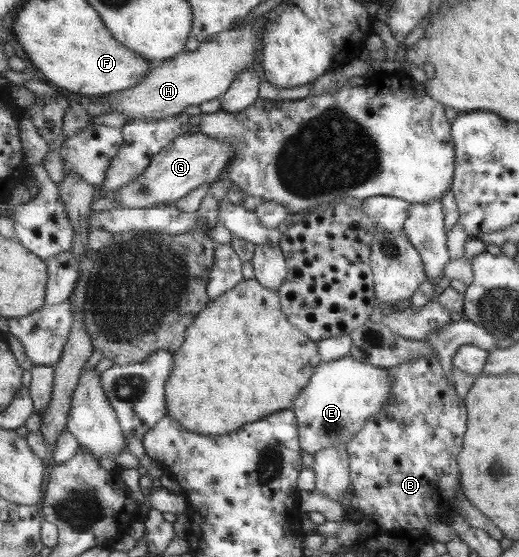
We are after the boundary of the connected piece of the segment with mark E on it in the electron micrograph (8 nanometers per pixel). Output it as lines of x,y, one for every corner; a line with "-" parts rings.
350,355
339,361
319,363
311,382
302,389
291,407
300,425
301,449
316,454
331,446
347,445
366,421
385,407
390,389
388,368
355,361

